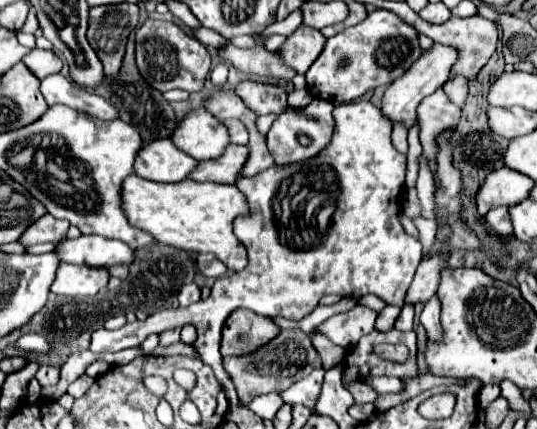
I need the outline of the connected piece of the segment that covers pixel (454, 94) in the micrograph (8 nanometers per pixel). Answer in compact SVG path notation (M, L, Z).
M455 77L455 79L449 79L445 85L443 85L443 91L449 95L449 99L463 107L465 105L465 99L467 99L467 81L463 77Z

